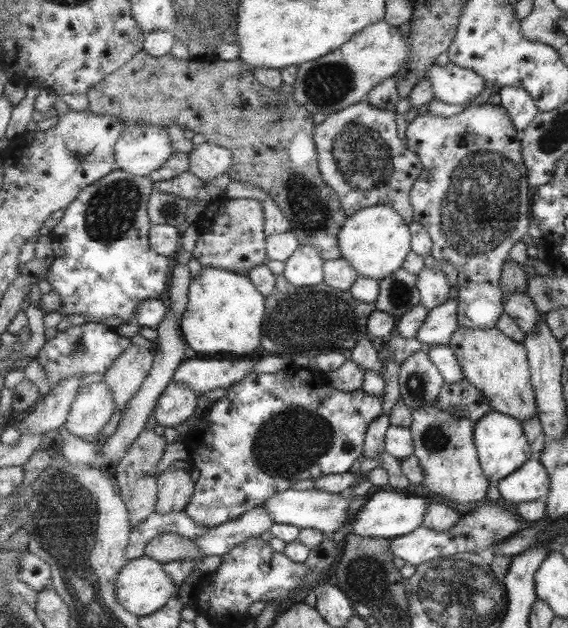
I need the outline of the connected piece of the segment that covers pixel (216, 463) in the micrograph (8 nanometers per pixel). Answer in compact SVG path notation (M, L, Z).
M289 367L281 369L275 373L250 373L242 381L238 382L227 390L226 396L212 402L210 409L205 410L204 414L197 422L194 430L189 431L182 439L188 451L190 451L190 460L195 464L199 470L199 478L195 482L195 493L186 507L186 511L190 518L198 524L206 527L220 526L220 524L227 523L228 521L240 518L245 512L254 510L255 508L264 506L268 498L276 495L276 493L284 492L296 482L300 480L308 480L320 478L326 474L344 474L353 467L360 458L364 457L365 440L367 436L368 427L378 419L378 416L384 413L384 396L376 397L367 394L362 389L358 392L343 392L333 388L327 381L320 375L309 375L303 373L299 369Z

